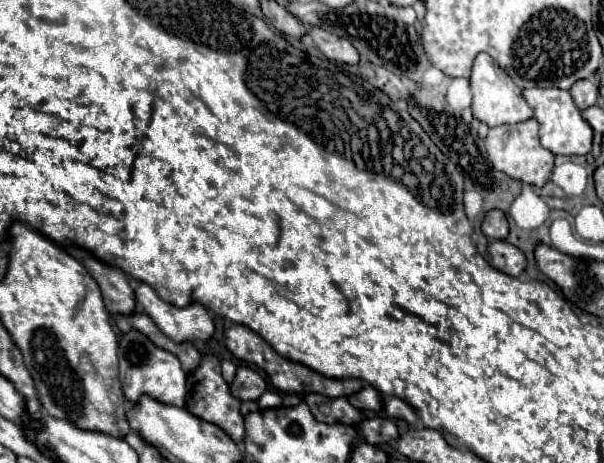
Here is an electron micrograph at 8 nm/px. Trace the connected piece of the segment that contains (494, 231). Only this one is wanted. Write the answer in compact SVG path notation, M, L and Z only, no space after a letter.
M499 209L487 211L485 217L483 217L483 223L481 223L481 229L483 229L483 233L485 233L489 239L505 239L507 233L509 233L505 213L499 211Z

